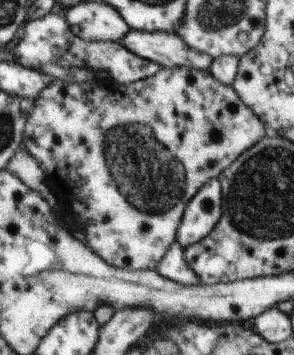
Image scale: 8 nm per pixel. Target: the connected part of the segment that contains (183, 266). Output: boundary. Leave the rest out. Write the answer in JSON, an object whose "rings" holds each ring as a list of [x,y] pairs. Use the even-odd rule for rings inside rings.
{"rings":[[[176,242],[157,264],[155,270],[160,276],[188,286],[200,285],[198,275],[186,262],[184,249]]]}

